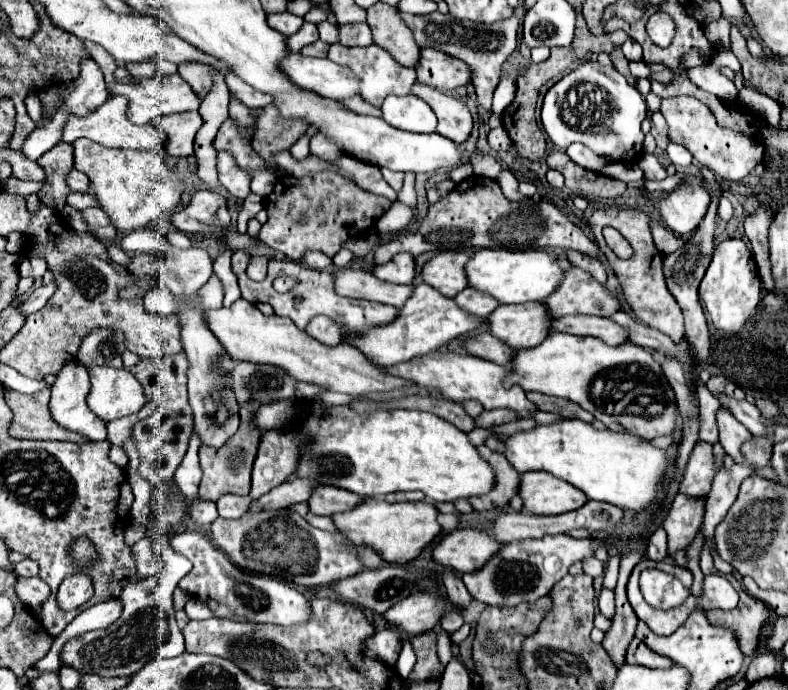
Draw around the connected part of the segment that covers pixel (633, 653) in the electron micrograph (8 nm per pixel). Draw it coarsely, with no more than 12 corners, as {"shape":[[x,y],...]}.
{"shape":[[638,638],[632,640],[626,662],[646,668],[670,668],[664,658]]}

